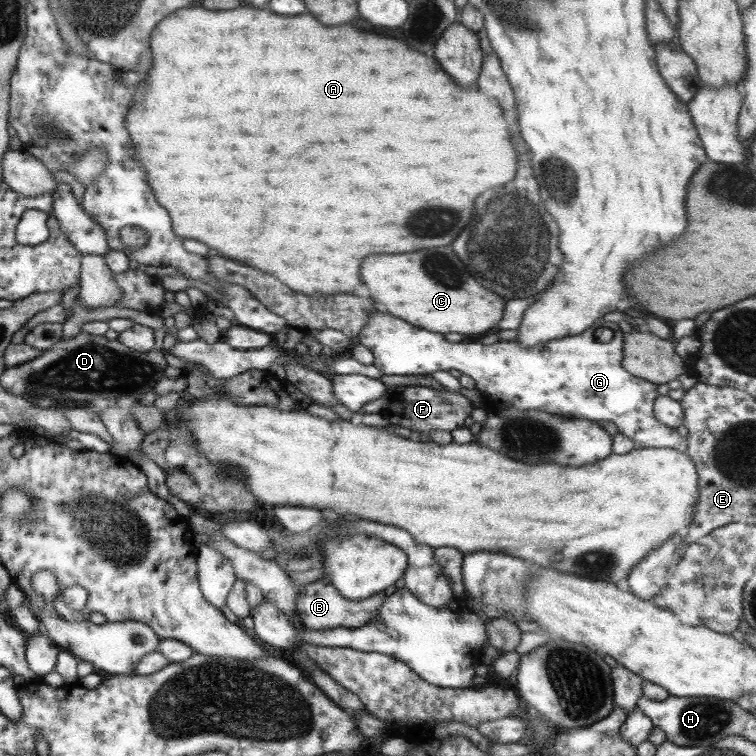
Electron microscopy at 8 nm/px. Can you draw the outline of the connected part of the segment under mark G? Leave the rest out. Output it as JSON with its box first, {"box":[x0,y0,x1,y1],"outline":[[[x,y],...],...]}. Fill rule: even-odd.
{"box":[358,312,687,452],"outline":[[[373,312],[367,318],[367,324],[359,330],[358,343],[365,346],[373,355],[372,365],[387,376],[411,376],[411,374],[429,375],[437,370],[457,370],[461,375],[469,376],[475,382],[475,389],[479,390],[484,399],[501,402],[505,408],[517,408],[517,410],[541,410],[551,412],[567,418],[581,418],[591,422],[611,422],[619,434],[633,441],[635,449],[639,448],[673,448],[676,451],[685,452],[687,448],[686,437],[680,436],[676,430],[663,426],[653,416],[654,400],[658,397],[657,385],[647,382],[637,376],[628,373],[622,367],[623,333],[616,322],[603,321],[601,317],[578,335],[563,336],[555,340],[547,340],[545,344],[535,344],[529,348],[523,348],[516,339],[499,340],[495,344],[483,346],[475,342],[447,342],[439,334],[431,334],[419,328],[409,326],[407,322],[399,318],[389,318],[389,314]],[[596,328],[609,328],[613,332],[612,338],[602,343],[595,338],[593,332]]]}

